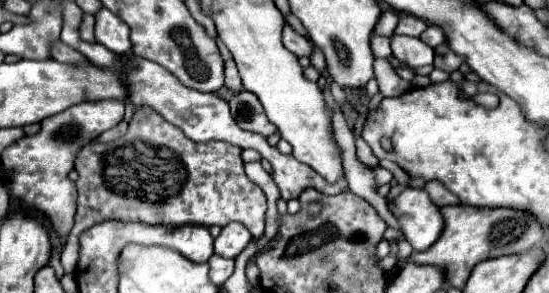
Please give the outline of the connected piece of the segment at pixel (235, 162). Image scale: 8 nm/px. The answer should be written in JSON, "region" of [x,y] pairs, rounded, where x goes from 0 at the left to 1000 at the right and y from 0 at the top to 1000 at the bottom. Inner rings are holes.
{"region":[[[253,362],[246,369],[242,382],[242,403],[235,416],[235,444],[231,457],[220,471],[220,478],[209,478],[209,485],[199,485],[199,491],[184,491],[177,478],[162,485],[158,498],[148,505],[148,519],[140,526],[137,539],[137,580],[144,587],[144,614],[137,621],[140,628],[140,730],[137,730],[137,771],[129,778],[129,799],[122,805],[122,826],[115,840],[115,860],[111,860],[111,901],[118,915],[118,928],[133,928],[137,908],[140,908],[140,874],[144,874],[144,846],[140,846],[140,805],[155,785],[155,778],[166,778],[169,765],[180,765],[184,751],[235,751],[235,758],[264,758],[264,765],[315,765],[315,771],[330,771],[330,765],[366,765],[366,771],[413,771],[417,758],[435,758],[443,765],[457,799],[461,812],[472,812],[483,785],[483,724],[486,724],[486,689],[483,689],[483,662],[479,648],[461,628],[450,601],[446,601],[446,580],[443,580],[443,546],[439,546],[439,505],[424,498],[424,491],[413,491],[413,485],[399,485],[399,478],[381,478],[381,485],[352,485],[344,478],[330,437],[308,423],[290,382],[282,382],[279,369],[271,362]]]}

